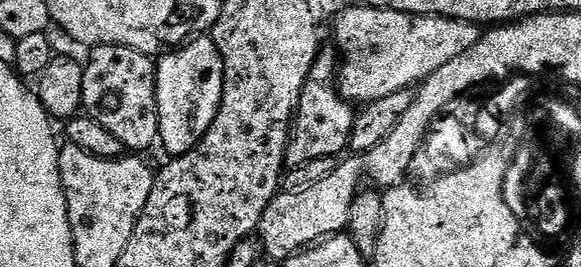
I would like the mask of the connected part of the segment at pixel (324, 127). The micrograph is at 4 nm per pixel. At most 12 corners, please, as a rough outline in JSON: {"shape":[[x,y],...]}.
{"shape":[[317,52],[288,134],[289,166],[339,158],[353,106]]}

